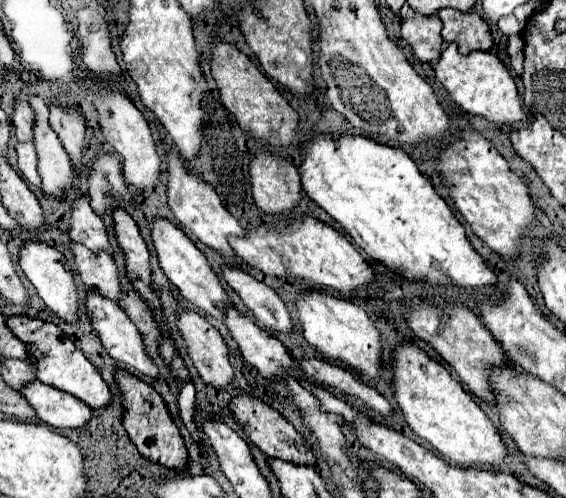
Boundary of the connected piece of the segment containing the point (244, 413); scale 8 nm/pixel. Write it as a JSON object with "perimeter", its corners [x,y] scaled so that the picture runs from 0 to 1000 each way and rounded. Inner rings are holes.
{"perimeter":[[[426,791],[412,799],[412,827],[419,847],[426,851],[429,867],[440,876],[440,884],[475,920],[493,920],[493,924],[507,924],[514,932],[525,936],[549,936],[560,940],[560,920],[553,912],[553,900],[546,896],[546,888],[539,884],[535,871],[528,871],[521,863],[521,855],[504,843],[489,823],[482,823],[479,815],[465,811],[461,803],[440,795],[440,791]]]}

